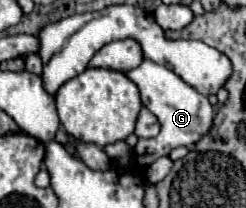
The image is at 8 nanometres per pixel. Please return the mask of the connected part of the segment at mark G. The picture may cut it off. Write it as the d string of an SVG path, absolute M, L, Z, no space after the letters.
M142 60L142 64L134 70L128 72L128 78L140 88L142 104L158 118L160 122L160 134L150 140L138 140L134 152L136 152L136 164L146 168L150 166L156 158L168 156L170 150L178 146L192 146L196 144L202 136L210 132L212 120L214 120L214 108L208 102L206 96L198 94L190 84L182 82L178 74L174 74L170 68L154 64L150 60Z

